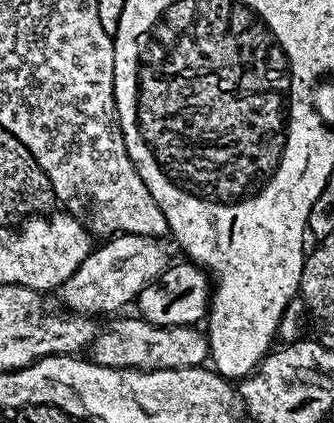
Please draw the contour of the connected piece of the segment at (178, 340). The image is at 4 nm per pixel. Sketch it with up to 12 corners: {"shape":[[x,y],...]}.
{"shape":[[139,317],[97,330],[92,362],[132,370],[199,367],[199,326]]}

